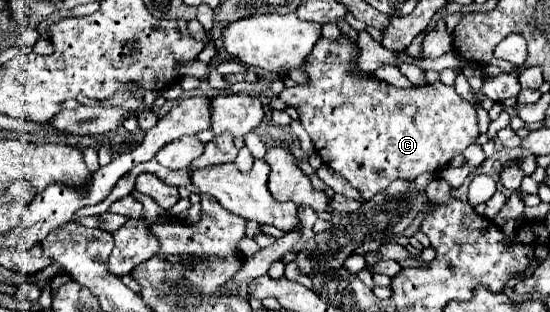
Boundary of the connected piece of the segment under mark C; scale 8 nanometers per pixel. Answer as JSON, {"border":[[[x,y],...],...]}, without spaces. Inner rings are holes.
{"border":[[[340,35],[338,39],[322,37],[322,41],[314,45],[302,69],[308,75],[308,83],[284,89],[278,99],[290,103],[298,111],[300,123],[310,135],[322,161],[356,187],[366,201],[376,193],[382,193],[396,179],[412,183],[422,173],[438,173],[454,155],[462,153],[480,135],[476,123],[478,105],[462,99],[452,85],[436,81],[422,87],[400,89],[360,71],[358,57],[360,47],[348,35]]]}

